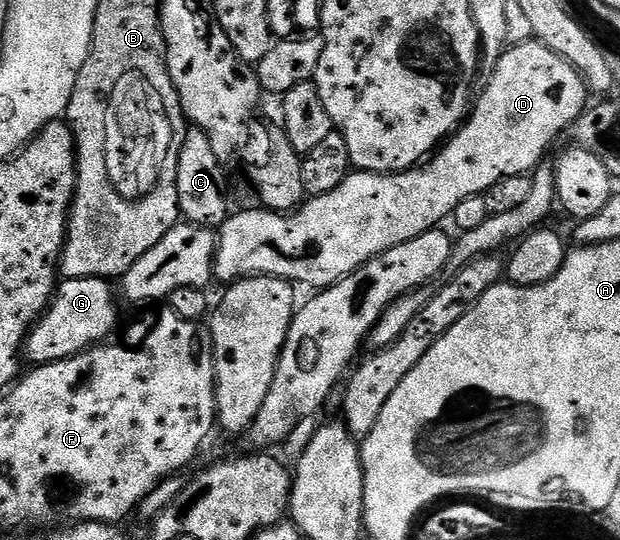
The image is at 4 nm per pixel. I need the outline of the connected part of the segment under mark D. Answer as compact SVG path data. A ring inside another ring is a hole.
M536 41L513 43L505 50L482 91L485 92L478 99L476 96L461 126L424 165L395 171L392 175L354 170L331 193L306 198L297 210L288 213L234 210L216 232L213 279L228 285L251 275L274 275L294 285L306 283L312 289L333 287L376 255L434 230L444 219L446 222L463 197L484 195L488 187L503 177L532 172L544 160L541 158L545 150L572 128L587 107L587 88L581 75L550 47Z

